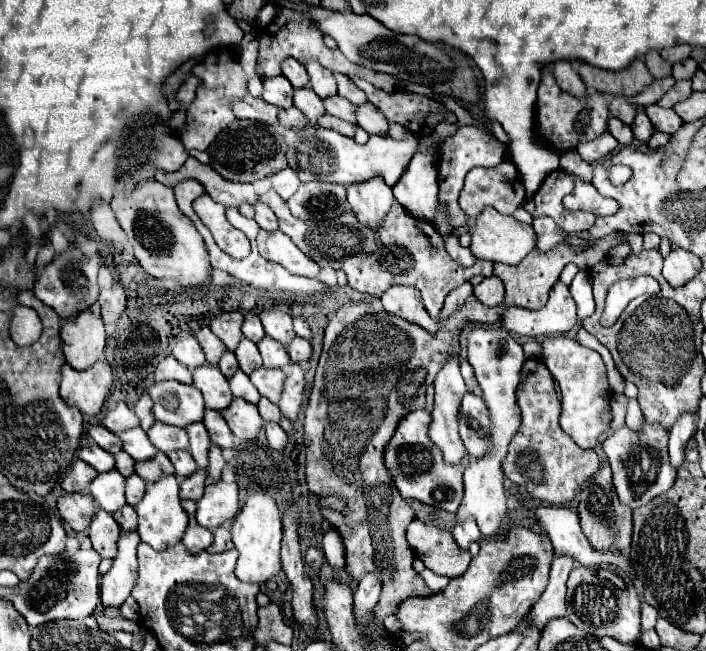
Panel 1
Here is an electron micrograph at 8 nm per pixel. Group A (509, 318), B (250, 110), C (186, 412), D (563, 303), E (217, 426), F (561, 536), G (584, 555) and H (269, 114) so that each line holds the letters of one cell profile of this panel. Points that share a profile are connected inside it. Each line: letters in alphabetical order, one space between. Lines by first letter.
A D
B H
C
E
F G

